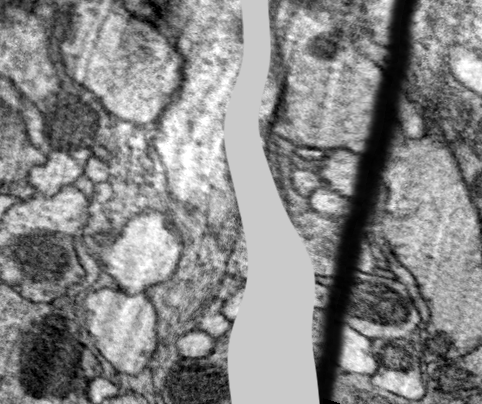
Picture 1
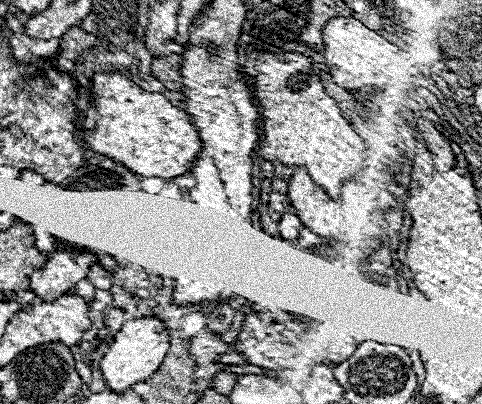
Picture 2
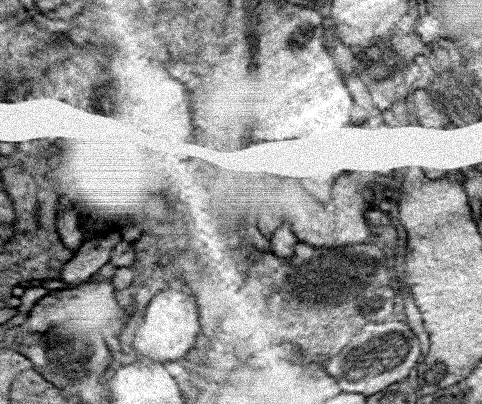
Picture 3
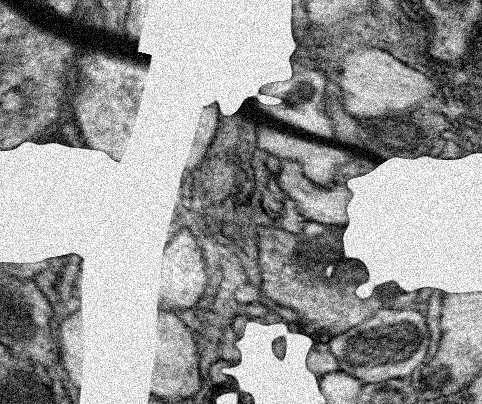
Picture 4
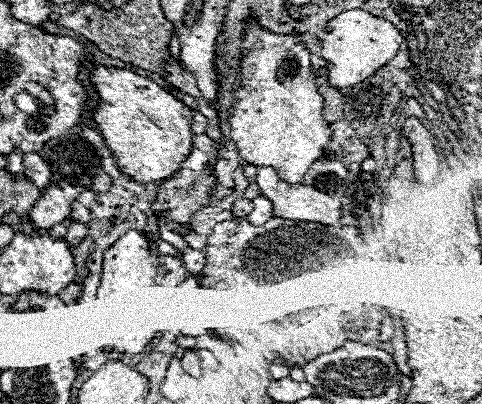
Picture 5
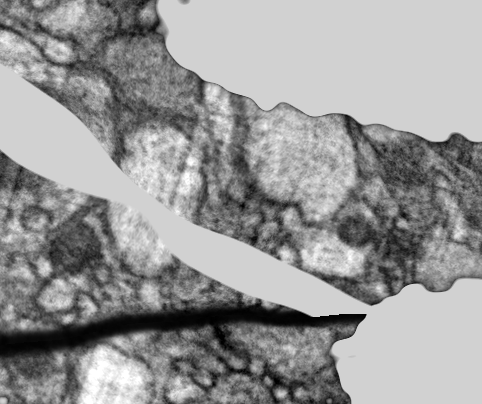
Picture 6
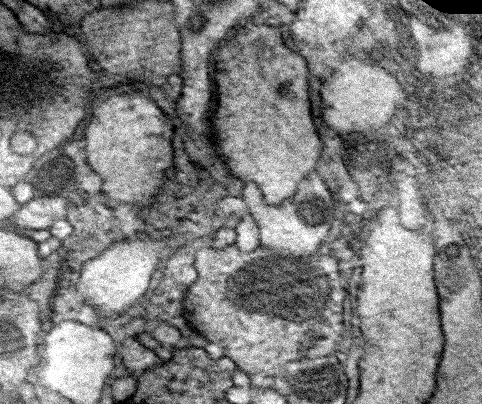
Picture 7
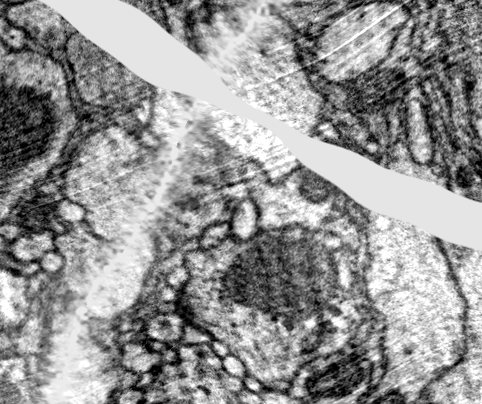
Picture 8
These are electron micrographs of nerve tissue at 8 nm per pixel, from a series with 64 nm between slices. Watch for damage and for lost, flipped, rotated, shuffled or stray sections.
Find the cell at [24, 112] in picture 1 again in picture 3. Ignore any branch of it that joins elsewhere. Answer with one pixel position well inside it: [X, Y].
[69, 226]

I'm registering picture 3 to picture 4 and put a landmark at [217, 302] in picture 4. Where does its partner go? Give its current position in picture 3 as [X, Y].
[211, 356]

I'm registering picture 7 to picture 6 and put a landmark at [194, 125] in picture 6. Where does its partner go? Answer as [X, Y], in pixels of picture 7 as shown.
[166, 95]

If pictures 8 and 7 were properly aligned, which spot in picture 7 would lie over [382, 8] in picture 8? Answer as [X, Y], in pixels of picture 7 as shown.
[388, 82]

